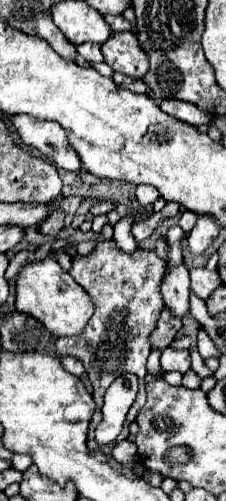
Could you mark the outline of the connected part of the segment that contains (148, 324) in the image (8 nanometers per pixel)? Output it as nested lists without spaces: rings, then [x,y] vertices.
[[[100,241],[94,251],[90,255],[80,255],[76,253],[72,259],[72,267],[70,267],[70,275],[74,277],[74,281],[84,287],[84,291],[90,295],[92,303],[94,303],[94,315],[88,321],[86,329],[76,335],[76,337],[60,337],[56,339],[56,351],[58,355],[72,355],[76,359],[80,359],[84,363],[86,375],[90,377],[92,389],[94,389],[94,401],[96,401],[96,413],[94,419],[90,423],[90,431],[88,431],[88,449],[98,451],[102,449],[104,453],[112,451],[110,447],[98,447],[94,441],[94,427],[100,423],[100,407],[102,407],[102,397],[104,391],[108,389],[108,385],[114,381],[114,377],[110,375],[122,375],[122,373],[136,373],[140,379],[140,389],[136,395],[136,401],[132,407],[142,407],[146,401],[146,393],[144,393],[144,377],[146,377],[146,359],[150,355],[150,343],[148,343],[148,335],[150,331],[156,327],[156,321],[164,309],[164,305],[160,305],[160,283],[164,277],[164,267],[166,261],[160,259],[154,251],[150,249],[136,249],[134,253],[124,253],[114,241]]]

